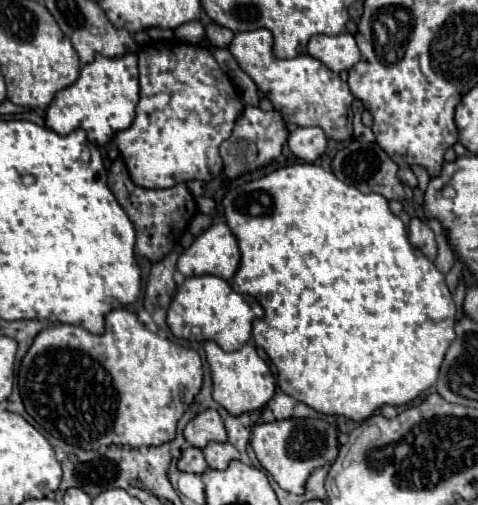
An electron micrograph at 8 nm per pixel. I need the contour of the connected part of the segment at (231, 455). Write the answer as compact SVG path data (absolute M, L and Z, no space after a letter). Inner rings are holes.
M212 441L210 445L204 447L204 457L210 469L226 469L232 459L240 459L240 453L230 443Z

